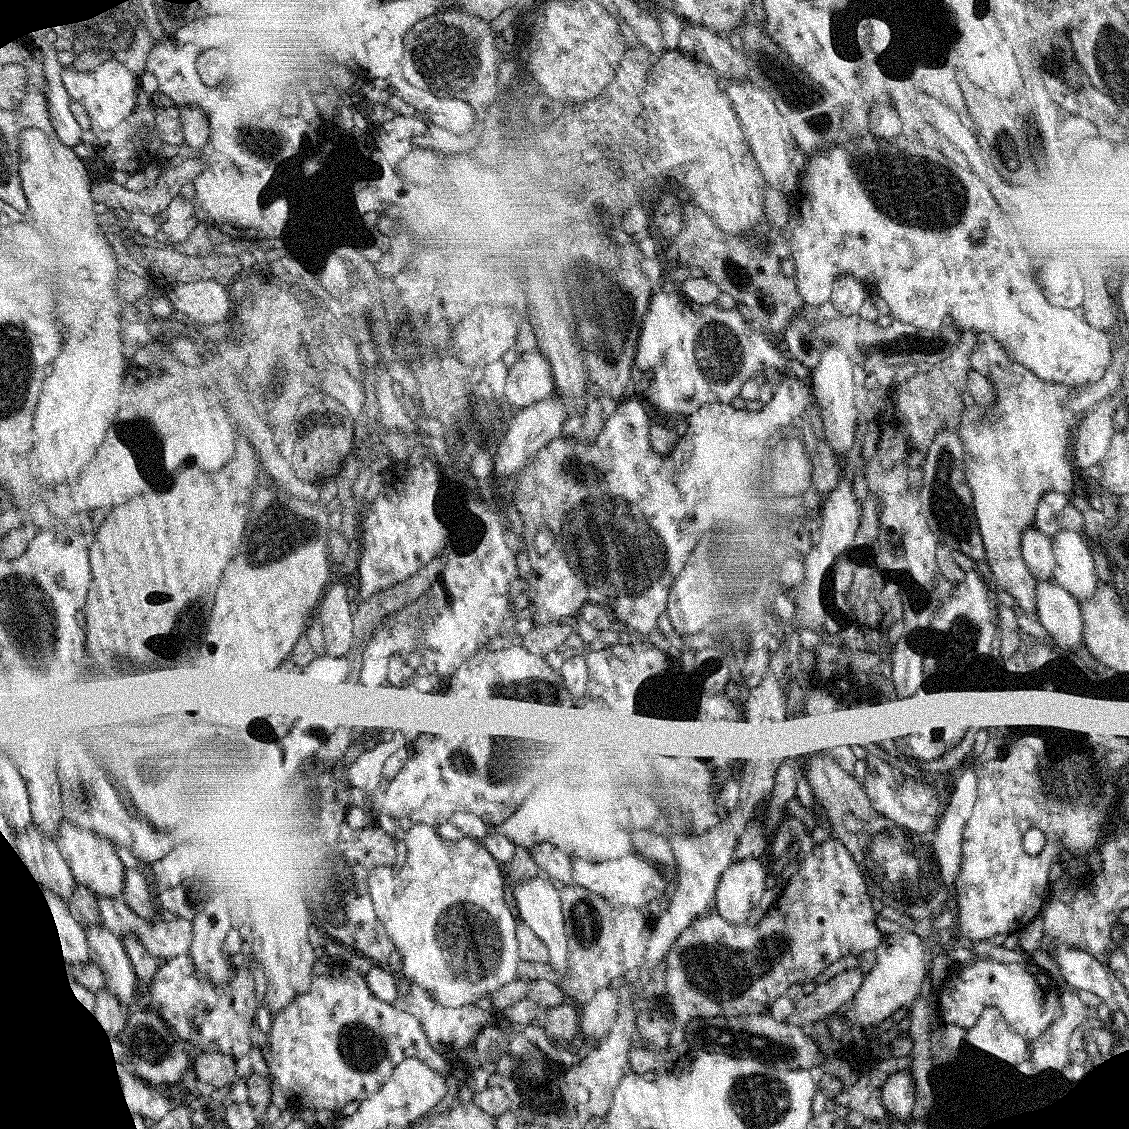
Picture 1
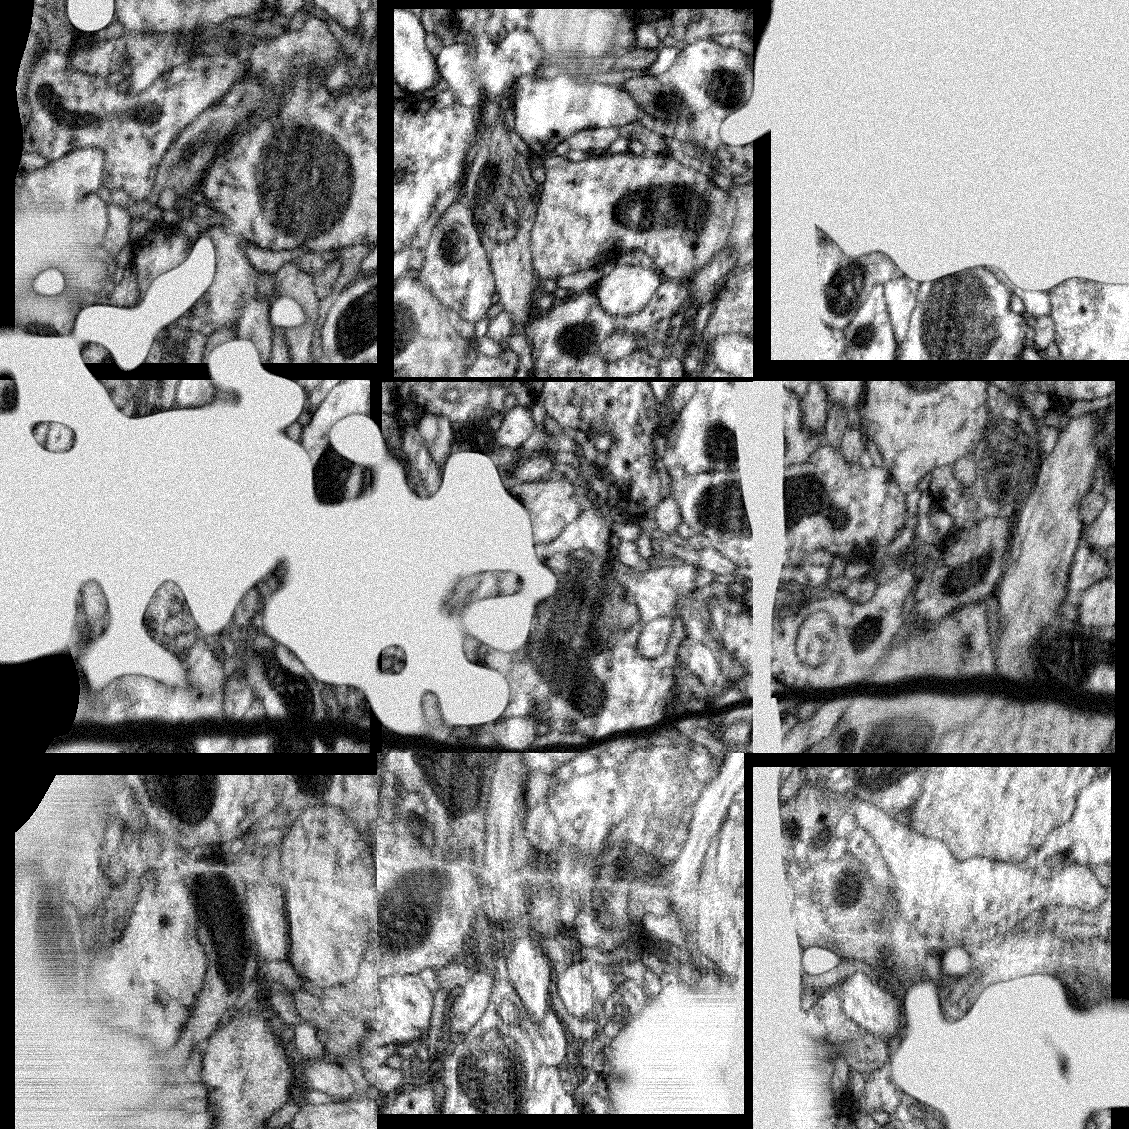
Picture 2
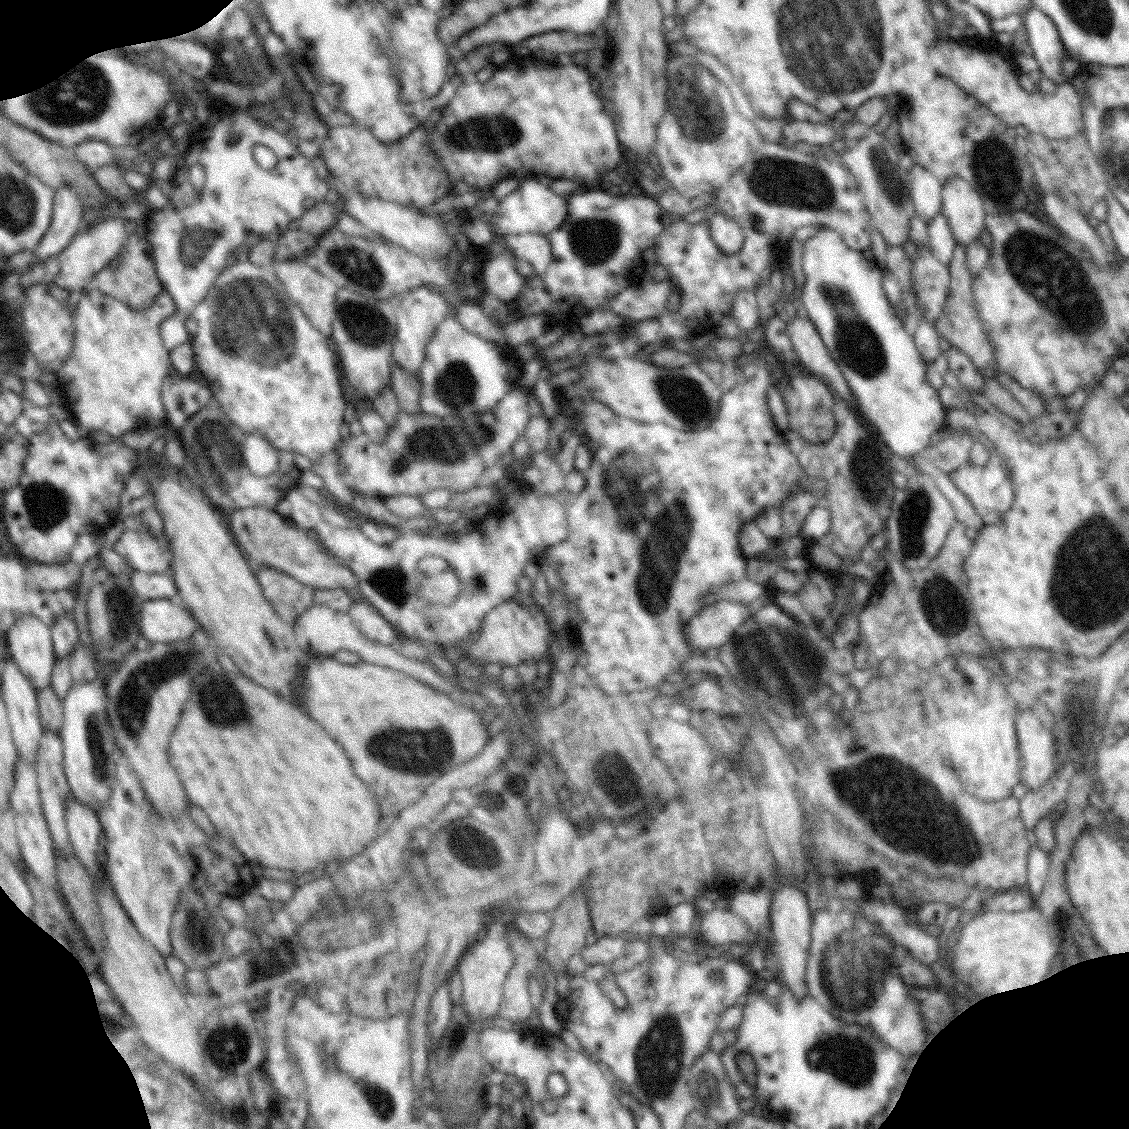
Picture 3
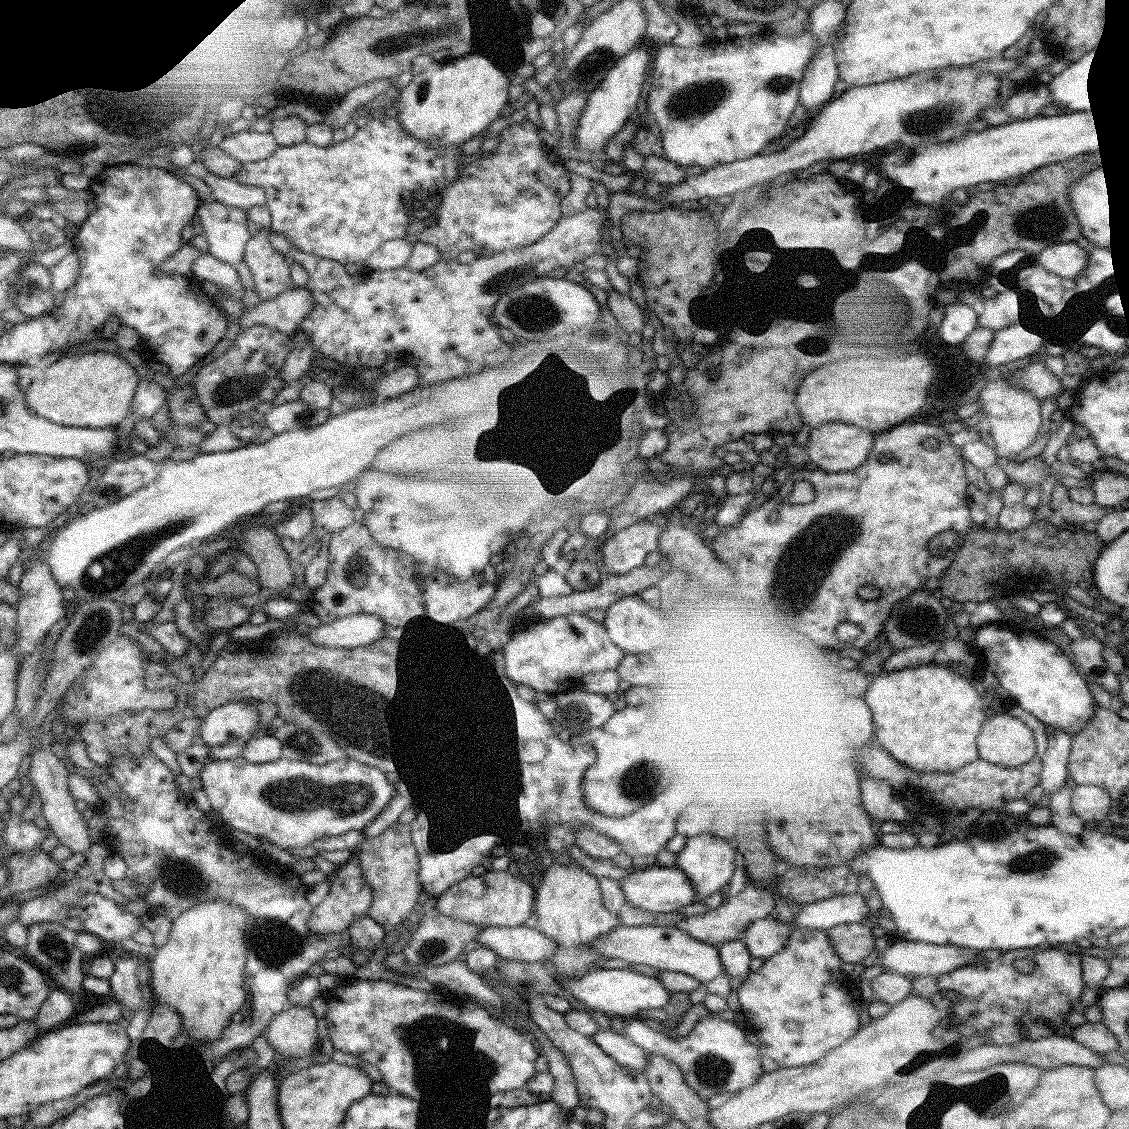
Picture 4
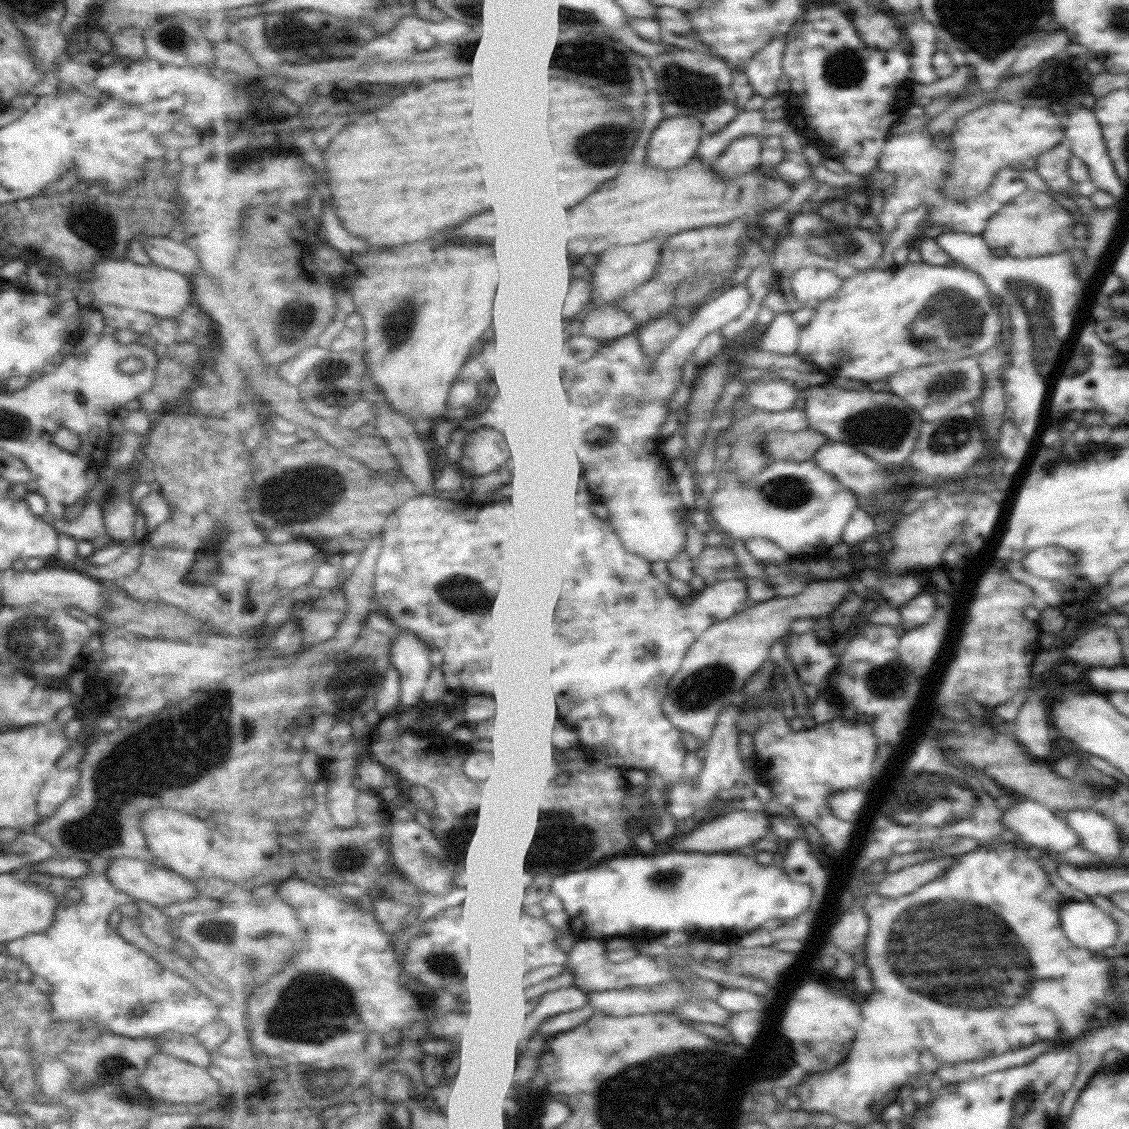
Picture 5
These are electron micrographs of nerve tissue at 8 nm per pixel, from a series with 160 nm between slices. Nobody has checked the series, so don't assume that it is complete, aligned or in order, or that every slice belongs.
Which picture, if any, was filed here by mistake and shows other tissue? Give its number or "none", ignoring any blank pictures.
4

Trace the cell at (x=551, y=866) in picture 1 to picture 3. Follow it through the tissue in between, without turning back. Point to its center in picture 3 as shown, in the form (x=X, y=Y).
(x=406, y=387)

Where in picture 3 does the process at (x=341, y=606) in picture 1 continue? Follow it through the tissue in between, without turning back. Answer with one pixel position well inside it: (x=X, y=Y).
(x=368, y=620)

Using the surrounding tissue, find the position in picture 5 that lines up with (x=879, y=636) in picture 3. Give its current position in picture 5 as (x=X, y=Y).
(x=340, y=789)

